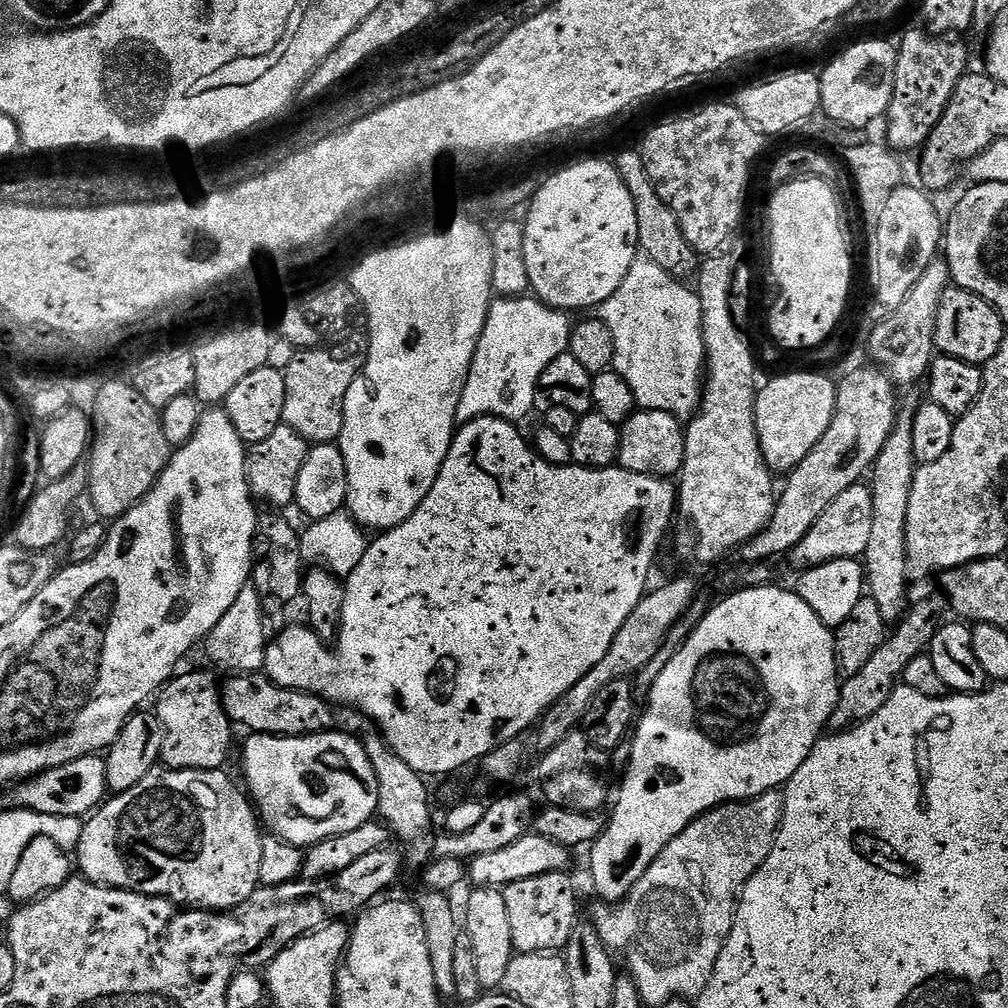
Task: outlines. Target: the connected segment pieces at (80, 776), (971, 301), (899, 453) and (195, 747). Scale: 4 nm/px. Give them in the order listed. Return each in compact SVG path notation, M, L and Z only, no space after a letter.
M100 754L83 756L74 762L66 762L54 770L46 770L31 776L28 780L15 785L15 803L38 814L87 817L100 807L108 792L104 762L105 757Z
M949 286L940 299L936 310L936 338L934 348L937 353L953 356L967 364L985 365L998 354L1006 339L1006 321L980 296L967 292L964 288Z
M901 403L896 410L896 421L892 433L886 438L886 444L878 454L876 463L870 469L870 487L872 489L872 517L870 518L870 538L866 541L866 550L862 557L866 577L866 592L874 602L878 602L878 610L882 614L885 625L895 625L904 615L906 603L904 595L908 592L910 577L908 560L905 559L906 544L904 527L906 526L906 510L910 502L910 490L914 482L914 474L918 467L914 458L914 414L917 405Z
M184 672L181 676L180 673L173 675L172 679L164 685L156 702L154 715L160 719L160 725L164 728L164 741L160 755L160 764L163 767L174 770L220 770L225 767L228 750L232 746L234 725L228 719L224 703L220 701L218 680L208 672Z

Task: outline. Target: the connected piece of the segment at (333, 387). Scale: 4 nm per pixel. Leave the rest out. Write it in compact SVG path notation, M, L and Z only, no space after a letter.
M321 346L297 351L288 368L283 369L286 378L286 406L282 422L308 441L309 445L336 444L344 425L344 403L350 383L348 360L328 350Z

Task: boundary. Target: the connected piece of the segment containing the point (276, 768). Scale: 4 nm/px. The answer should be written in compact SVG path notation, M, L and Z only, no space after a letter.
M336 731L315 732L313 736L252 734L244 744L244 776L248 779L246 788L259 819L267 827L268 824L272 827L269 828L271 835L279 836L288 844L311 846L331 836L358 830L358 826L377 815L378 782L374 778L370 758L366 758L363 743L347 731Z

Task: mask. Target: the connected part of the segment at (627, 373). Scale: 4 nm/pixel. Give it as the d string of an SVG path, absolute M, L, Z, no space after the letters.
M638 258L630 266L630 270L626 274L626 278L622 282L622 286L618 286L618 290L609 300L599 309L599 319L608 324L610 334L614 338L614 358L612 359L612 368L618 375L624 379L626 386L630 386L630 390L634 394L637 405L641 409L649 408L650 410L662 410L669 412L671 416L677 418L688 418L695 413L702 395L702 377L706 371L704 362L704 331L702 330L702 306L700 305L700 297L695 291L692 292L687 288L687 283L681 282L677 277L666 274L666 270L662 270L662 266L658 266L652 260L647 258Z

